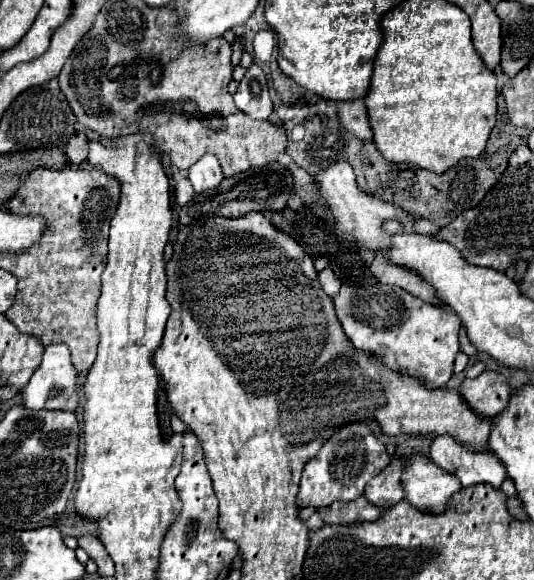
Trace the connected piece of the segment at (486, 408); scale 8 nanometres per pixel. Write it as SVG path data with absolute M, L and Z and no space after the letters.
M490 370L482 372L474 380L466 378L458 390L462 398L470 404L470 408L486 418L500 414L508 406L512 394L508 380L502 374Z

